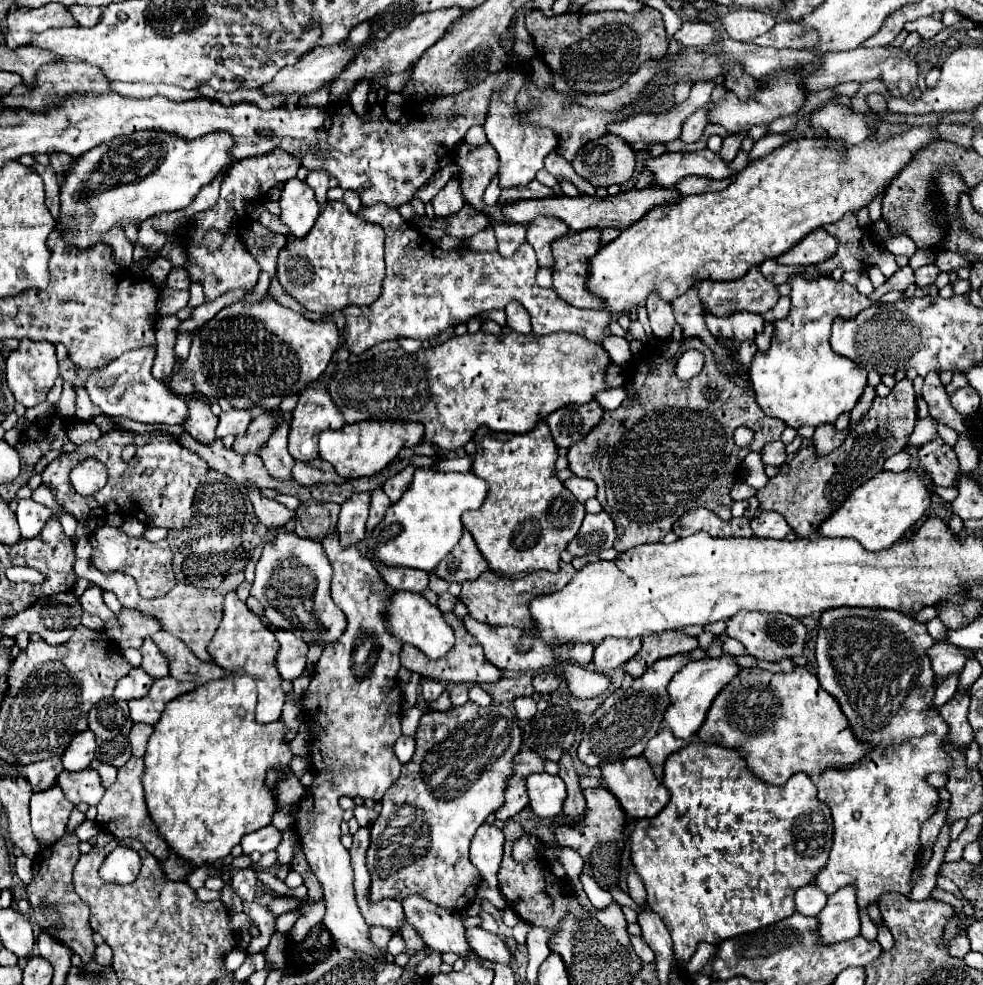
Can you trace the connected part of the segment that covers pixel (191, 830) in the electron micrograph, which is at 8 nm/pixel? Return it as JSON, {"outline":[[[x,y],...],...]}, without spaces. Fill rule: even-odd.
{"outline":[[[243,670],[227,672],[219,680],[211,680],[189,694],[171,700],[155,732],[149,738],[145,752],[145,798],[153,822],[169,848],[193,866],[215,864],[219,858],[231,854],[231,848],[239,840],[267,824],[279,808],[273,796],[273,788],[267,786],[269,768],[281,772],[283,764],[291,764],[293,752],[285,738],[283,720],[275,720],[267,726],[255,722],[255,678],[243,674]]]}

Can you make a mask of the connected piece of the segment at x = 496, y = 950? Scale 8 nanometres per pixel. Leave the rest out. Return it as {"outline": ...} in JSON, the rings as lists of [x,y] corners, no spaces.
{"outline":[[[473,926],[465,930],[467,934],[467,942],[469,946],[485,960],[491,962],[501,962],[501,964],[509,964],[511,960],[511,952],[509,948],[503,944],[503,940],[487,930],[483,930],[481,926]]]}

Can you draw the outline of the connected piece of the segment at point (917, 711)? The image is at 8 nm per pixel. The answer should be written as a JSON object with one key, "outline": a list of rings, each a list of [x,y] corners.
{"outline":[[[833,608],[833,610],[825,610],[819,618],[819,628],[817,628],[817,642],[815,642],[815,652],[817,652],[817,678],[823,686],[823,690],[827,690],[841,706],[851,730],[855,736],[859,736],[861,742],[867,742],[873,746],[873,750],[869,754],[865,754],[859,762],[853,762],[851,766],[845,768],[827,768],[821,774],[821,780],[817,784],[819,794],[817,798],[821,802],[825,802],[831,808],[831,816],[833,816],[833,848],[829,854],[829,860],[825,864],[825,868],[819,872],[819,876],[815,878],[815,884],[825,892],[825,894],[833,894],[835,890],[839,890],[845,884],[855,884],[857,886],[857,904],[861,908],[867,908],[871,902],[877,902],[885,892],[899,892],[899,894],[909,894],[911,892],[911,870],[917,864],[917,852],[921,850],[921,842],[919,842],[919,832],[923,822],[927,822],[935,812],[937,812],[937,804],[940,797],[935,788],[927,783],[927,776],[931,772],[948,773],[953,766],[953,758],[951,754],[945,750],[945,742],[947,742],[947,734],[949,734],[949,726],[947,722],[943,722],[943,718],[939,716],[939,712],[933,708],[933,697],[935,696],[935,672],[931,670],[931,660],[927,656],[927,650],[935,644],[935,640],[929,636],[927,626],[917,622],[915,618],[903,616],[899,612],[891,612],[891,610],[875,610],[875,608]]]}

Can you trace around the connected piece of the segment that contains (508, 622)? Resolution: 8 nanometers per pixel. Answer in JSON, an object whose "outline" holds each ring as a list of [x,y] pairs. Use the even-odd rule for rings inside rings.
{"outline":[[[561,562],[561,570],[557,574],[543,570],[543,572],[531,572],[519,580],[507,580],[507,578],[501,578],[501,576],[493,574],[491,570],[487,570],[477,580],[463,582],[463,590],[461,590],[459,598],[467,606],[469,614],[473,618],[477,618],[479,622],[485,622],[491,626],[517,626],[517,628],[527,630],[533,626],[527,602],[539,594],[561,590],[575,576],[575,572],[577,570],[571,566],[571,562]]]}

